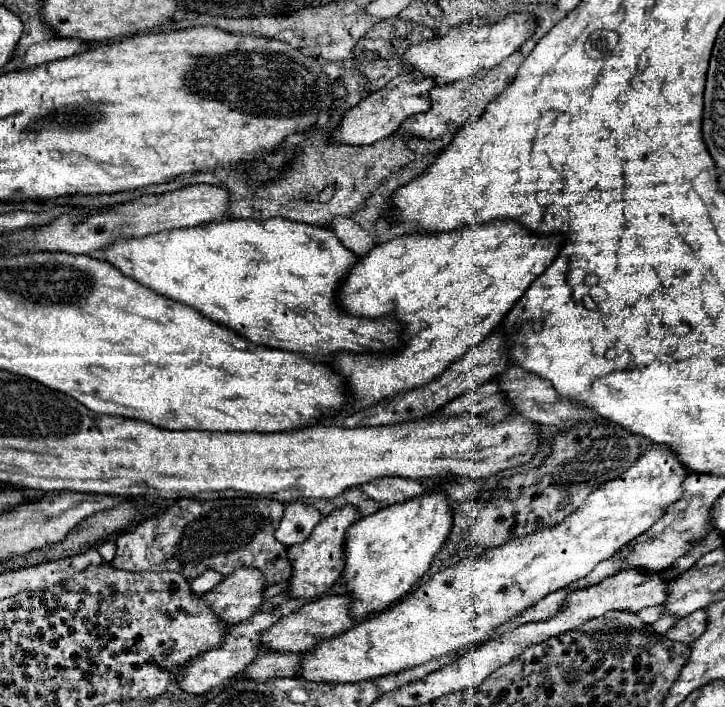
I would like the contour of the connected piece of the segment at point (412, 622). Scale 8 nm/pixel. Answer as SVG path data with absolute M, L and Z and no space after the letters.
M658 443L650 445L642 453L642 457L632 465L632 469L628 469L616 481L608 481L602 487L598 487L592 493L592 497L588 497L588 501L584 501L584 505L576 513L568 515L560 525L538 531L532 537L508 541L508 545L504 547L488 549L482 555L466 557L456 565L438 571L430 577L430 581L418 585L412 597L408 597L408 601L402 601L400 605L372 619L364 619L360 625L356 625L340 637L322 641L322 645L318 645L306 655L300 675L304 679L328 683L358 683L390 675L402 669L410 669L434 657L442 657L460 651L462 647L486 641L496 629L496 625L502 625L504 621L508 621L508 617L516 617L516 613L522 613L540 597L546 597L548 593L562 589L564 585L570 585L580 577L586 577L600 561L612 557L620 547L624 547L638 535L646 533L666 513L666 509L682 497L682 483L686 477L688 469L678 461L670 447Z

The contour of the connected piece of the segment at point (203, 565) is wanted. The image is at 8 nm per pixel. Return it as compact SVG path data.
M178 499L168 511L162 511L116 537L118 549L112 567L124 571L178 571L190 581L206 569L230 575L240 567L258 567L266 573L268 585L280 583L290 579L292 573L288 547L274 537L282 513L284 503L274 499Z

